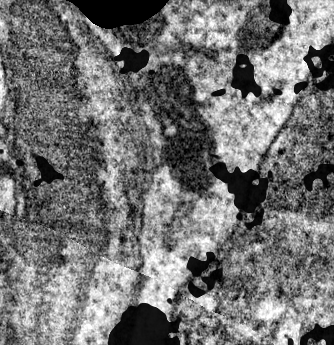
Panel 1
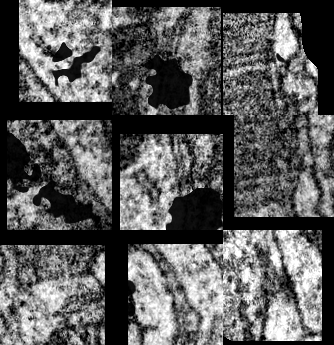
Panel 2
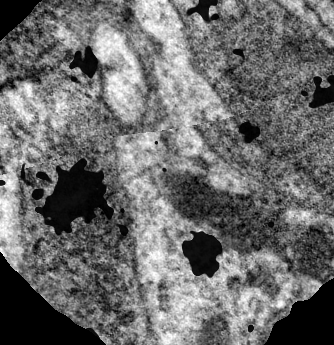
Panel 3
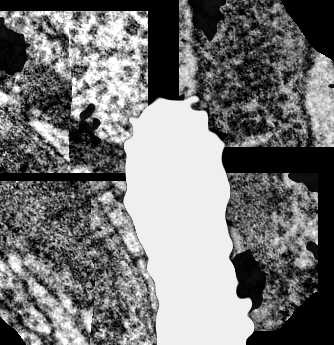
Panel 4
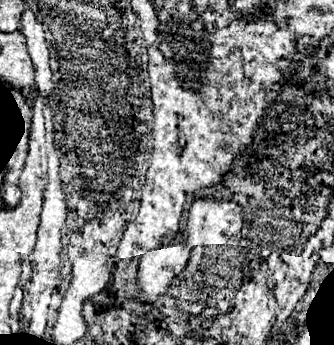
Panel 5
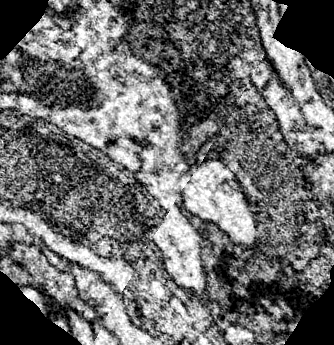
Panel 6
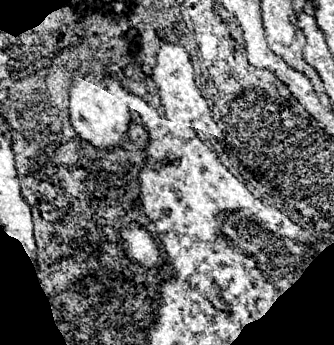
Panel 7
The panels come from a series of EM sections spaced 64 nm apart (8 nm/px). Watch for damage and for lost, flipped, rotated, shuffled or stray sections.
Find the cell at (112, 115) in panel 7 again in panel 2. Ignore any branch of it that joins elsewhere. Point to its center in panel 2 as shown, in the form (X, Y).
(154, 304)

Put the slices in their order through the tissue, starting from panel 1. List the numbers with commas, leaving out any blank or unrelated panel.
1, 2, 3, 4, 5, 6, 7

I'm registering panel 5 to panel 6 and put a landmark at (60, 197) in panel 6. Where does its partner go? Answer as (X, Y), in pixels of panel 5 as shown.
(91, 100)

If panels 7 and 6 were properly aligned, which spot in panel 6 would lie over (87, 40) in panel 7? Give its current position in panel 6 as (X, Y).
(271, 261)

